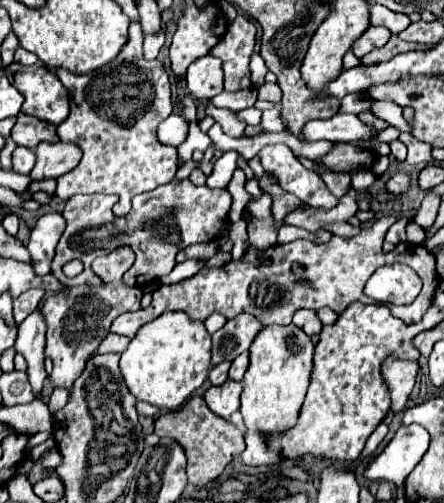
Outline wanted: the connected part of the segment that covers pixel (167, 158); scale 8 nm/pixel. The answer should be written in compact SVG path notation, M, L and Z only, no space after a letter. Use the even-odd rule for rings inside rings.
M132 21L130 37L120 55L108 63L106 67L100 67L98 71L90 75L72 75L68 71L58 71L58 79L62 85L70 91L70 115L64 123L58 125L58 137L60 141L76 143L82 149L82 161L76 169L70 173L58 177L58 189L56 195L60 199L70 199L76 193L104 193L104 195L118 195L119 199L113 207L116 216L126 215L131 209L131 200L138 193L152 191L160 185L166 185L174 179L176 173L176 147L162 145L156 139L156 127L172 113L172 99L170 99L170 81L168 73L162 67L160 61L146 61L142 59L142 29L138 21Z

